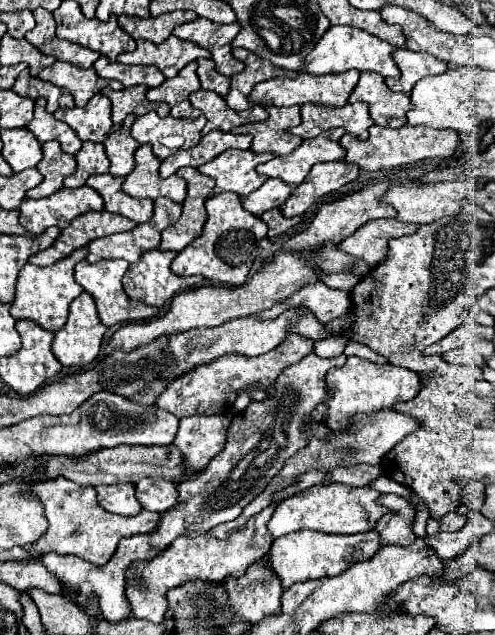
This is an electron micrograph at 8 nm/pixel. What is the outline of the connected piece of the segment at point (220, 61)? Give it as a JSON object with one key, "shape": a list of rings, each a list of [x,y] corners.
{"shape":[[[198,17],[192,23],[178,25],[172,33],[178,39],[192,41],[192,43],[208,49],[212,53],[212,61],[216,65],[216,71],[230,77],[230,75],[244,69],[244,63],[236,61],[232,57],[232,45],[230,45],[232,39],[238,35],[238,31],[240,31],[238,23],[218,25],[218,23],[212,23],[210,19]]]}

